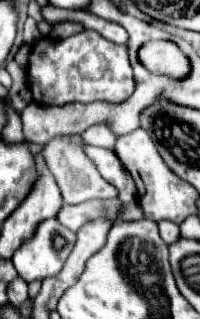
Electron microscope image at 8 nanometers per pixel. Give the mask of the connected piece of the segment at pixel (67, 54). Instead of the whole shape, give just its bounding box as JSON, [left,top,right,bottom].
[29,31,135,105]

